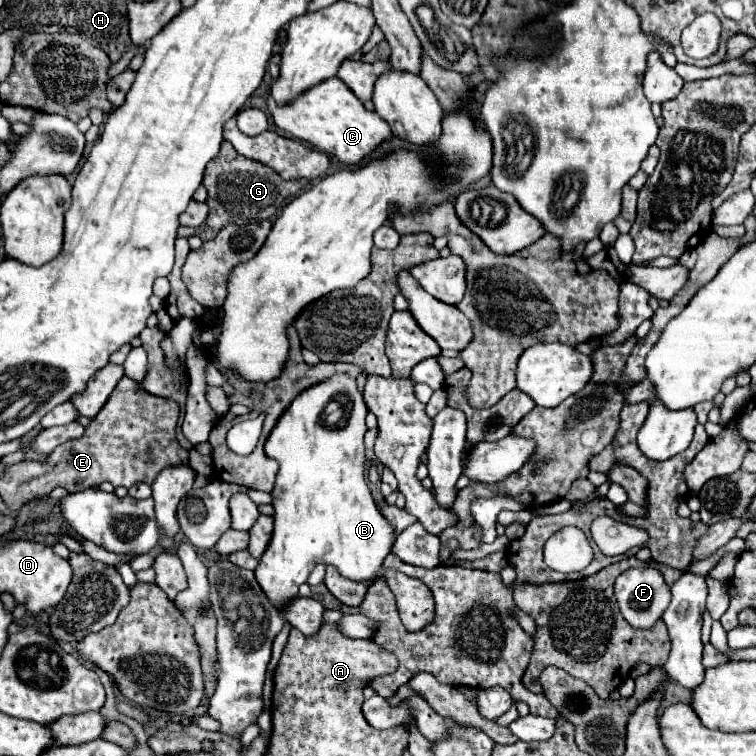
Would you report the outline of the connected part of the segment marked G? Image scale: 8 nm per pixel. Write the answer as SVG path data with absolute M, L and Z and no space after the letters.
M224 140L220 146L220 154L212 158L212 162L208 162L202 184L208 190L208 220L200 228L178 228L178 236L188 238L196 234L202 240L212 240L220 232L220 228L230 222L244 224L276 218L280 210L308 186L308 180L282 180L276 170L256 160L248 160L246 156L238 154L230 142Z

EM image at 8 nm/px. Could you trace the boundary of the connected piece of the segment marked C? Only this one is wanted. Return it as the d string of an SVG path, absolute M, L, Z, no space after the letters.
M330 78L328 82L314 86L284 108L276 106L274 100L268 98L268 108L280 130L336 156L342 164L360 164L384 140L392 138L390 126L376 112L368 112L340 78Z

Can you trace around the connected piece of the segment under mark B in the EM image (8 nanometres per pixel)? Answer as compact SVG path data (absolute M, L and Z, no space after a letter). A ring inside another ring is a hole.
M336 374L304 390L280 416L266 440L266 454L278 460L280 472L272 490L276 510L274 534L254 574L268 600L280 612L290 600L298 598L300 584L308 580L316 564L336 562L344 578L362 582L378 572L392 550L396 530L382 518L364 476L366 414L368 410L362 392L356 390L356 380ZM340 392L352 400L352 410L342 428L328 428L322 422L322 414L326 404Z

